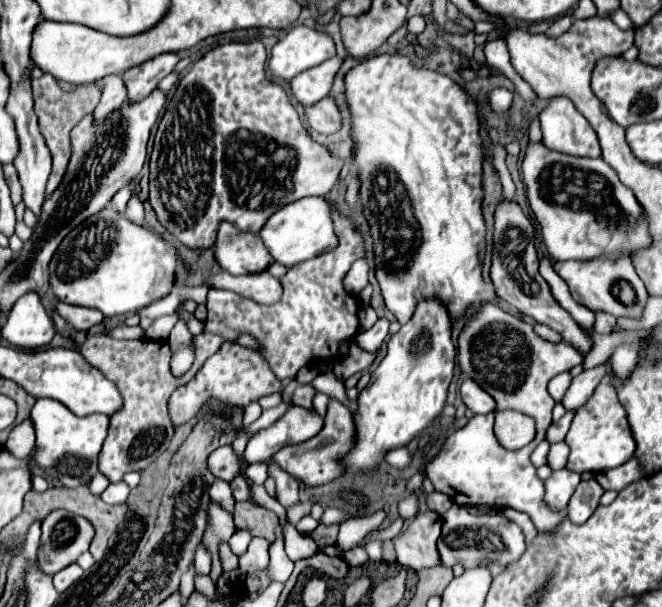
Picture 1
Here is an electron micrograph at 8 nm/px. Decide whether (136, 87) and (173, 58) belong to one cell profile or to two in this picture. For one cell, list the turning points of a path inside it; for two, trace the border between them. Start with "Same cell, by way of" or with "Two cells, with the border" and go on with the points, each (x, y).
Same cell, by way of (155, 69)

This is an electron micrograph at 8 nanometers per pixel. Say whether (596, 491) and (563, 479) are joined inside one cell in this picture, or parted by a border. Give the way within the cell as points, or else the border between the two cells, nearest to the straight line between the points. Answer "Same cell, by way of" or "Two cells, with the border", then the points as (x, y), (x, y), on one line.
Two cells, with the border (566, 509), (580, 480)

